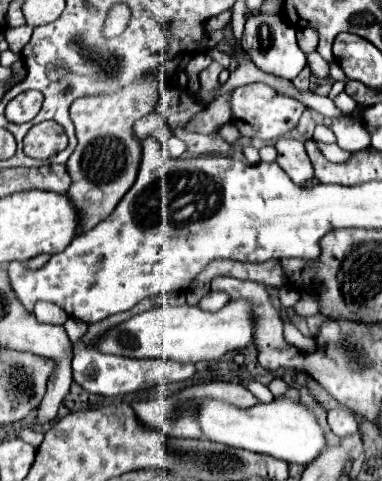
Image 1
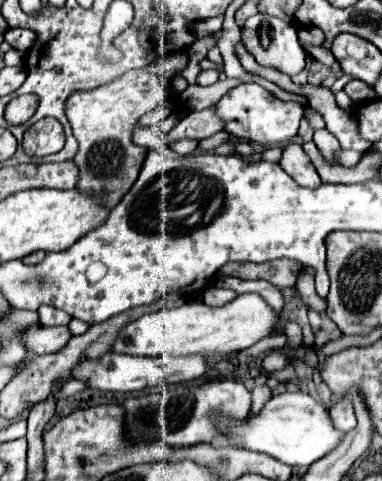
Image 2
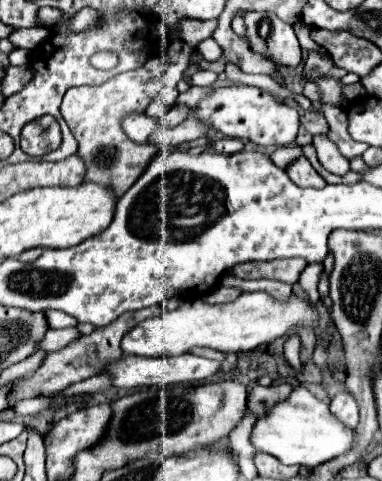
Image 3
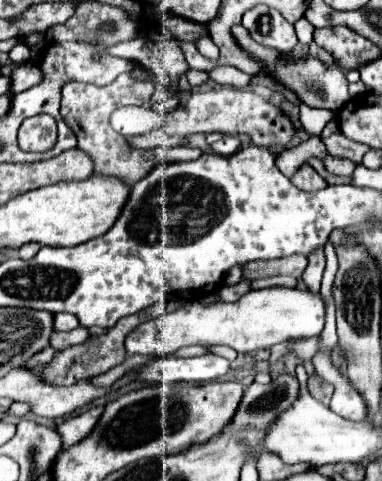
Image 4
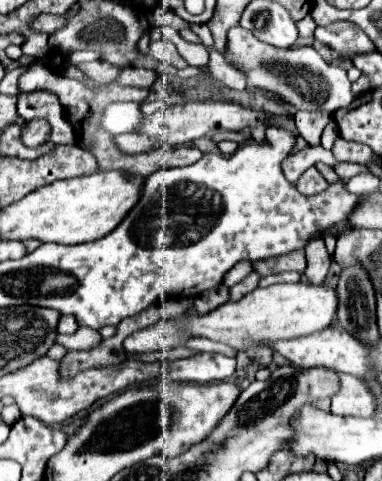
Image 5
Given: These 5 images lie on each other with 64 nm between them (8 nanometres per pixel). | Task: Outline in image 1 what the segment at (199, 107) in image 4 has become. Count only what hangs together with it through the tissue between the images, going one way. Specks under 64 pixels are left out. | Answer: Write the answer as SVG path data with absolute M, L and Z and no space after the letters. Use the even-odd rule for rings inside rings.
M254 82L254 84L246 84L246 86L236 88L232 92L230 106L232 106L234 122L238 124L238 130L242 132L242 136L262 138L262 140L278 140L280 136L290 134L296 128L304 108L306 108L300 100L278 94L272 86L268 86L264 82Z

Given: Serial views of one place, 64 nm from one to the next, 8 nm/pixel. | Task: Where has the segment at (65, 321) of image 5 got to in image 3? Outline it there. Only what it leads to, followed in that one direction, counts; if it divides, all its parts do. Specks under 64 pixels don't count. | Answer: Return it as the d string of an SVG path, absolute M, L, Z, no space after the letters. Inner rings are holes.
M44 310L44 316L48 322L48 328L68 328L68 326L76 324L76 318L68 316L60 310Z

